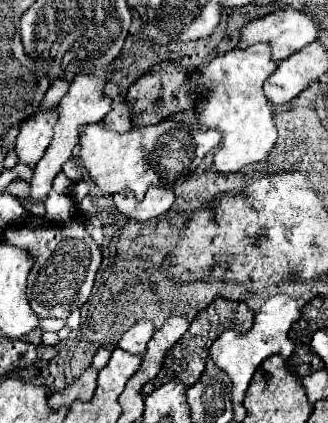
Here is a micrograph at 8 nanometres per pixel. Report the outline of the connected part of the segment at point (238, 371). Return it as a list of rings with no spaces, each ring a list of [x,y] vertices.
[[[276,294],[276,296],[268,298],[264,302],[264,306],[256,312],[254,324],[248,332],[226,330],[226,332],[222,332],[220,338],[214,340],[214,344],[210,348],[210,356],[232,378],[232,402],[244,400],[252,374],[266,358],[270,358],[274,354],[288,358],[294,352],[294,340],[288,336],[288,332],[290,332],[290,326],[298,318],[300,318],[300,308],[298,308],[296,298],[292,298],[288,294]]]

